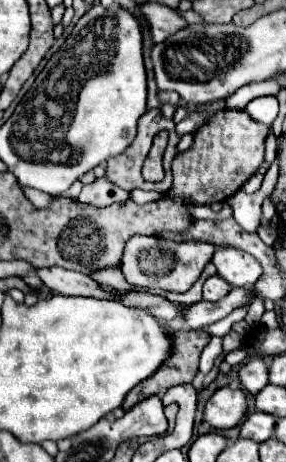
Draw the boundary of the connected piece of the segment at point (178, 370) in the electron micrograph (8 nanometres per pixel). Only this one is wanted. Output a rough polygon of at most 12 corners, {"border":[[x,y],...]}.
{"border":[[175,331],[173,355],[155,375],[123,401],[129,411],[139,401],[169,387],[191,383],[199,355],[209,343],[205,331]]}

